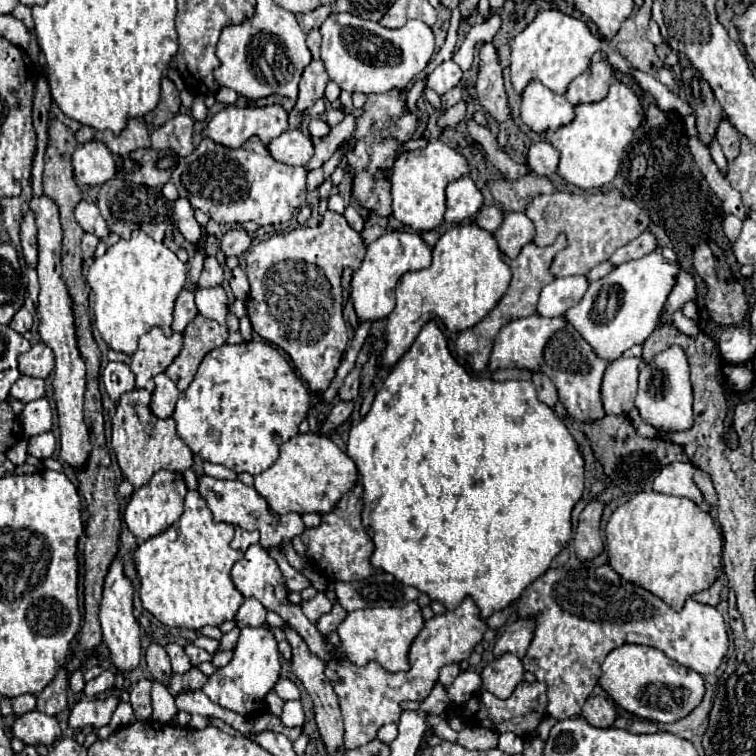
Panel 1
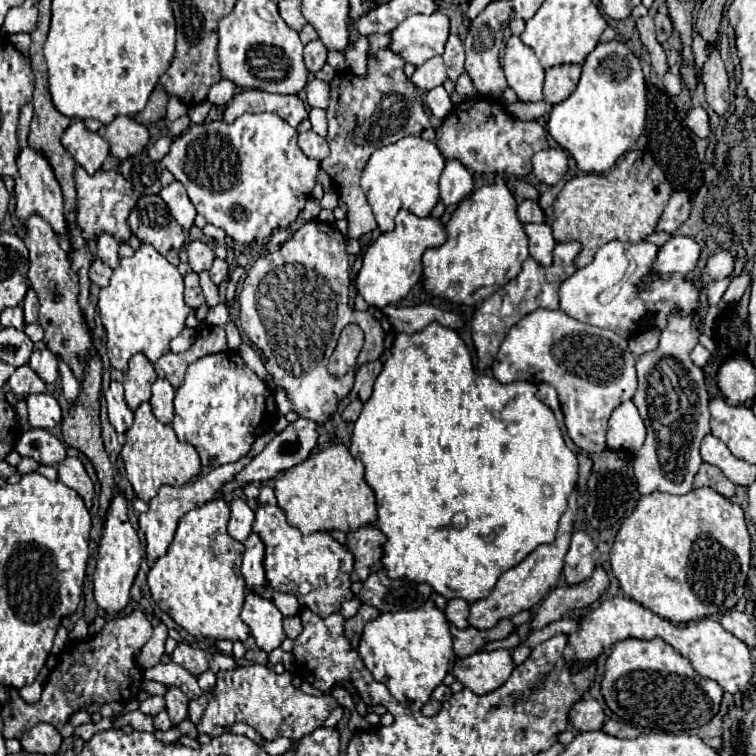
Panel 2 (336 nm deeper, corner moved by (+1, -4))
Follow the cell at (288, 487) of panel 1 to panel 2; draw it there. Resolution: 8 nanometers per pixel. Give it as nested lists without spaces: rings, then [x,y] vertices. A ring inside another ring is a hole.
[[[339,444],[309,456],[305,462],[275,478],[275,496],[279,508],[285,510],[287,522],[301,530],[301,534],[313,532],[355,532],[363,526],[371,526],[377,520],[375,494],[365,484],[363,462],[355,460],[349,450]]]

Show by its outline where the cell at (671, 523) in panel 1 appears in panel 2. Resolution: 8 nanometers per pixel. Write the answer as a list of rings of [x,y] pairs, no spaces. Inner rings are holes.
[[[693,488],[683,496],[653,492],[641,496],[631,516],[621,524],[611,552],[611,570],[627,598],[673,624],[685,624],[709,616],[721,616],[737,606],[743,598],[749,572],[749,542],[741,506],[717,494],[713,488]]]

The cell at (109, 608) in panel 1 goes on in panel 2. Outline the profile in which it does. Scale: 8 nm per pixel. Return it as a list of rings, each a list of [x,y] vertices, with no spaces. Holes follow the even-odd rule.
[[[115,492],[113,498],[111,498],[111,504],[109,504],[109,510],[105,514],[103,536],[99,540],[97,568],[95,568],[95,574],[93,574],[95,600],[105,612],[115,614],[129,604],[129,590],[133,586],[141,558],[143,558],[143,548],[141,548],[141,542],[139,542],[135,528],[131,526],[129,518],[127,518],[127,500],[121,492]]]

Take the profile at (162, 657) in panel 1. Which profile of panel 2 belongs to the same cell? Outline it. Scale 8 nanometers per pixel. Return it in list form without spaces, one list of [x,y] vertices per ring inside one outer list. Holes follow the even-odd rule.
[[[169,686],[169,692],[165,694],[165,700],[167,700],[167,712],[169,712],[171,722],[175,726],[181,724],[187,718],[187,704],[189,704],[187,696],[177,686]]]

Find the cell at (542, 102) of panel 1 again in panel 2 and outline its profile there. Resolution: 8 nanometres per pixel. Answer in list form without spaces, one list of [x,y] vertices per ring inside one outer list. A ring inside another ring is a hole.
[[[511,36],[505,44],[503,72],[507,84],[517,92],[521,102],[543,100],[543,76],[545,70],[529,46],[519,36]]]

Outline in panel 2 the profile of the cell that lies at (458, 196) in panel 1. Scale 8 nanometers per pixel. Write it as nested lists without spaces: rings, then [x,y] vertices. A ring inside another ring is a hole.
[[[447,160],[439,178],[439,188],[445,206],[459,204],[473,192],[473,176],[459,160]]]

